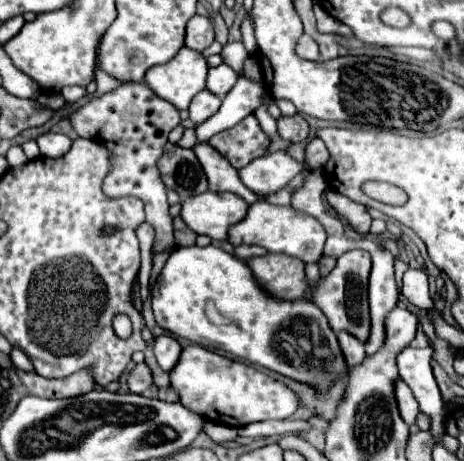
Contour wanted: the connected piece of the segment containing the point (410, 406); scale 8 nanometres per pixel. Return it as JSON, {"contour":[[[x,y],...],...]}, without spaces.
{"contour":[[[398,381],[394,383],[394,393],[396,393],[396,401],[398,401],[398,411],[400,411],[400,417],[412,425],[416,415],[418,415],[418,401],[414,399],[412,391],[408,389],[408,385],[404,385],[404,381]]]}

